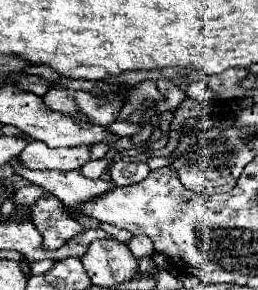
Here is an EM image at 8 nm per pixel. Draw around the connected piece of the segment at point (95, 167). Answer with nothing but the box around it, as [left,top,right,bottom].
[83,156,111,180]

